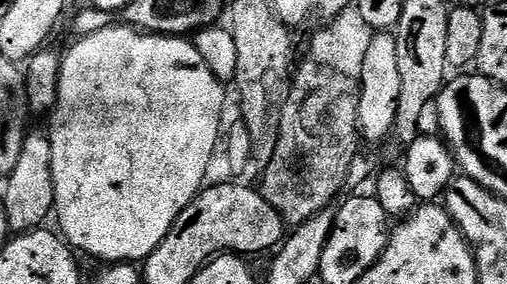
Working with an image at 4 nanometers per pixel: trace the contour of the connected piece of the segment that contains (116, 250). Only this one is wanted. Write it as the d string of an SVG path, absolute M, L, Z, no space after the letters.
M111 23L104 31L96 31L87 37L77 38L73 42L75 45L70 50L65 50L62 59L62 70L60 71L60 87L58 88L58 101L54 104L52 110L52 118L54 117L54 126L48 129L48 136L52 143L52 183L54 184L54 213L56 221L58 217L57 228L60 230L61 236L79 254L87 253L90 257L95 257L101 263L142 263L146 258L152 255L152 251L156 251L156 247L160 247L160 243L164 239L164 235L168 235L168 231L172 231L172 223L176 223L176 219L180 215L180 211L184 211L184 207L188 207L188 203L192 203L192 199L196 199L196 195L202 192L207 184L206 172L210 169L210 160L214 157L214 148L218 145L218 128L222 125L222 104L225 103L226 97L222 94L224 89L223 82L209 70L208 64L204 63L204 58L200 55L200 51L194 46L193 40L181 37L167 37L160 33L148 33L139 31L125 23Z

